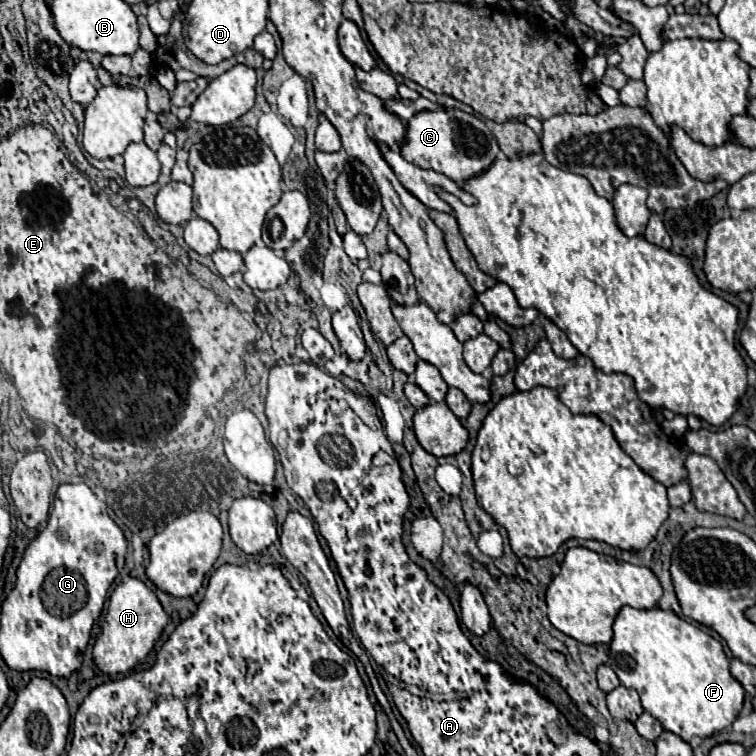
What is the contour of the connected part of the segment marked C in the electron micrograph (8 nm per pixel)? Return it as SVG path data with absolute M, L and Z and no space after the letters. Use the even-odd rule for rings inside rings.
M458 109L442 111L422 111L408 123L406 143L400 147L400 153L406 161L422 167L434 169L458 185L482 175L498 157L500 147L492 131L474 115L468 115Z

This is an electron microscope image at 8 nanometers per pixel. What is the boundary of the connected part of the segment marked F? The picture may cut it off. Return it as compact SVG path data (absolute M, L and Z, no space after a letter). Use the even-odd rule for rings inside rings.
M622 607L614 621L614 639L610 643L610 661L608 665L618 675L624 687L632 687L640 693L642 707L654 715L666 731L672 731L686 743L692 737L710 737L716 731L722 731L734 723L744 705L744 689L730 673L730 661L724 653L720 641L694 627L692 623L680 619L672 611L662 609L632 609Z

